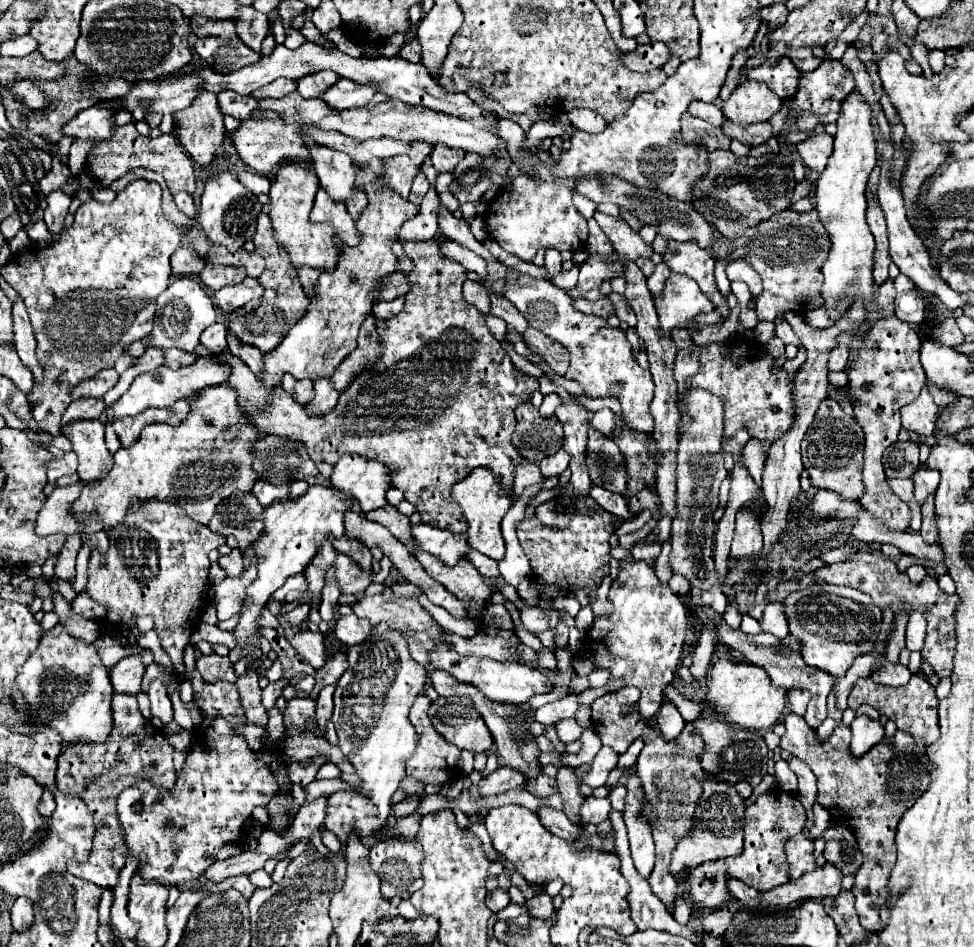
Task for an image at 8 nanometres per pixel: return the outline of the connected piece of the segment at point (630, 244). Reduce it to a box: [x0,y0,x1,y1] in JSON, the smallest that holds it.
[594,212,652,260]

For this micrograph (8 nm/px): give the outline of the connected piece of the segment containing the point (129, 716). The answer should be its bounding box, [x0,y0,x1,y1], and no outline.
[56,694,176,888]

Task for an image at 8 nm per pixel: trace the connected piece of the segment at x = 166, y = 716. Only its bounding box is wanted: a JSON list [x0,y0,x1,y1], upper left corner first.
[148,680,172,724]

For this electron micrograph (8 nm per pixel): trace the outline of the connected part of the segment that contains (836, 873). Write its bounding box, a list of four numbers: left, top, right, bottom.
[762,864,840,906]

